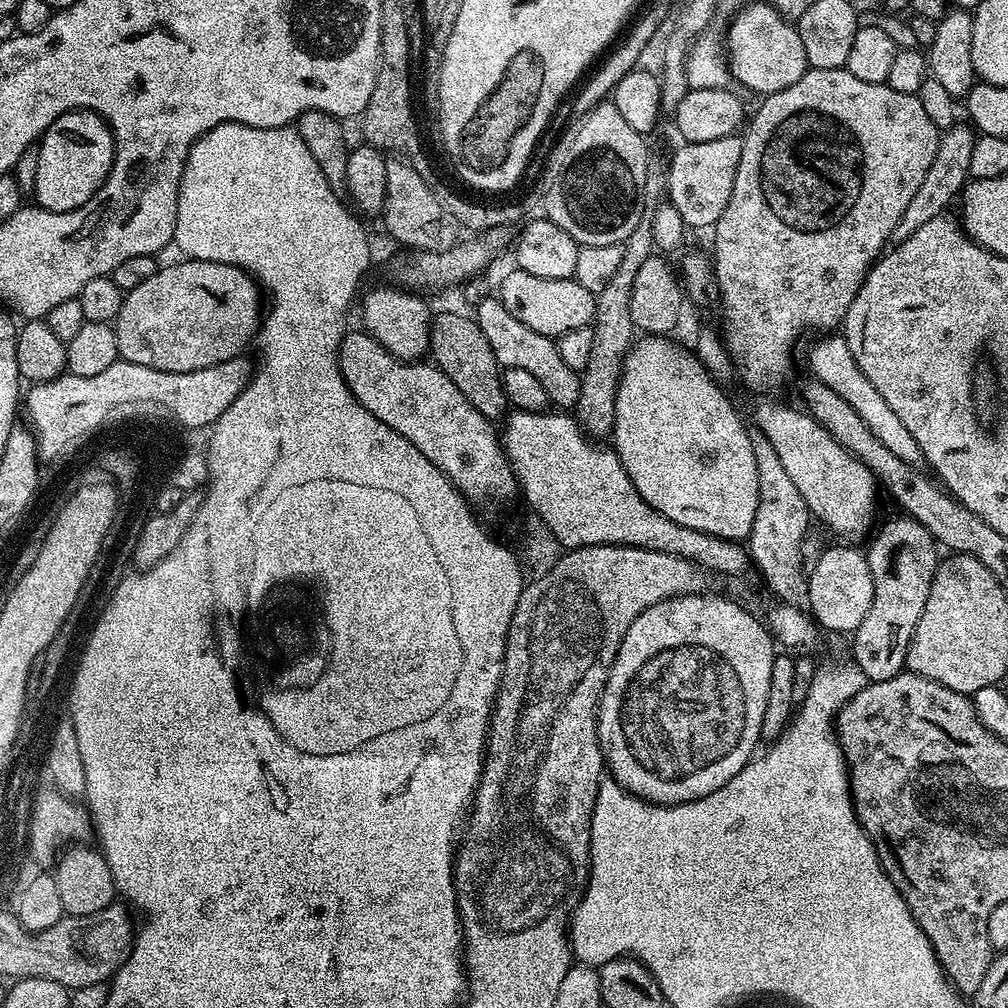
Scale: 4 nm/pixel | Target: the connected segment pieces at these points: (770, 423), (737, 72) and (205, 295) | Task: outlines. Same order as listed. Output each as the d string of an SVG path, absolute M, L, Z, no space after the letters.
M764 400L756 408L754 424L774 446L783 469L786 470L787 475L798 488L798 494L805 499L811 515L817 521L818 519L824 520L825 526L830 531L837 532L840 535L837 537L847 538L852 542L860 542L856 541L860 539L863 541L874 528L872 519L876 516L876 488L878 492L876 475L861 460L857 460L856 457L850 455L813 416L808 415L807 411L799 411L795 412L792 408L775 404L772 400Z
M767 6L754 9L745 18L741 28L736 24L729 26L726 59L731 79L735 83L737 80L742 87L749 88L752 92L760 92L759 94L786 90L786 86L794 86L794 82L798 82L798 78L802 78L802 74L806 74L809 69L806 49L802 47L802 38L798 34L795 23L789 17L781 14L778 9Z
M181 259L181 264L161 267L147 282L124 293L124 301L114 321L120 359L150 366L163 372L206 370L218 362L237 359L248 343L253 343L262 323L262 288L249 272L213 260Z

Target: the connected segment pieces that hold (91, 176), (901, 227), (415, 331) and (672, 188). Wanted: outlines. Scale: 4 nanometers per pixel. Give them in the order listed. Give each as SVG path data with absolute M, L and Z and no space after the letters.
M75 108L72 112L56 117L55 122L45 127L44 135L38 143L38 178L34 178L34 199L45 212L72 212L90 202L106 182L112 169L112 161L116 159L116 137L108 129L107 122L96 112L85 108Z
M963 123L953 124L941 135L938 142L938 154L934 154L934 162L930 166L930 170L926 170L926 179L922 181L922 186L918 186L917 192L914 193L914 199L906 205L906 211L903 212L898 226L894 226L893 241L899 242L910 238L910 234L914 234L914 230L918 230L918 226L930 222L930 218L945 215L949 211L948 207L951 204L953 207L957 196L963 191L964 185L968 183L970 153L974 150L977 133L967 123L964 123L965 125Z
M399 286L392 288L372 288L364 296L360 304L360 312L364 315L363 331L373 336L390 354L400 360L420 362L429 355L434 312L428 309L423 295Z
M739 135L714 138L714 142L684 142L666 164L668 186L667 203L677 210L689 229L711 229L722 218L726 202L734 190L734 174L738 174L738 158L742 158L743 139Z

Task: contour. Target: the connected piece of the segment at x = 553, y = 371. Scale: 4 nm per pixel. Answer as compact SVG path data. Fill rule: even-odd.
M495 295L485 296L475 305L474 310L474 319L482 334L486 334L486 342L490 342L490 350L494 350L494 358L498 358L501 369L527 370L533 378L542 382L542 390L546 390L549 401L557 409L575 409L580 393L581 373L566 366L562 354L558 354L558 346L553 337L538 334L530 330L530 326L518 322L518 318L514 318L514 314L510 314L510 310L506 310L506 306L502 306L502 302Z

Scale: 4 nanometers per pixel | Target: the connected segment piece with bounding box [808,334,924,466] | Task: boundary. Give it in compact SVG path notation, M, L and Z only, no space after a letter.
M828 334L825 336L828 337L818 341L808 352L808 368L812 371L811 375L820 383L830 386L830 390L834 390L834 394L846 398L846 403L857 412L858 418L862 418L862 422L866 422L866 426L870 426L870 434L874 434L874 438L878 438L878 442L882 442L882 446L886 446L886 450L890 450L890 454L902 458L902 462L907 464L923 465L924 455L918 442L914 442L914 434L910 434L910 430L906 430L902 418L898 418L898 414L894 414L894 410L890 410L886 398L882 398L882 394L878 394L878 390L874 390L870 378L866 378L866 374L862 374L858 362L854 362L854 354L850 354L850 346L845 342L843 335Z

